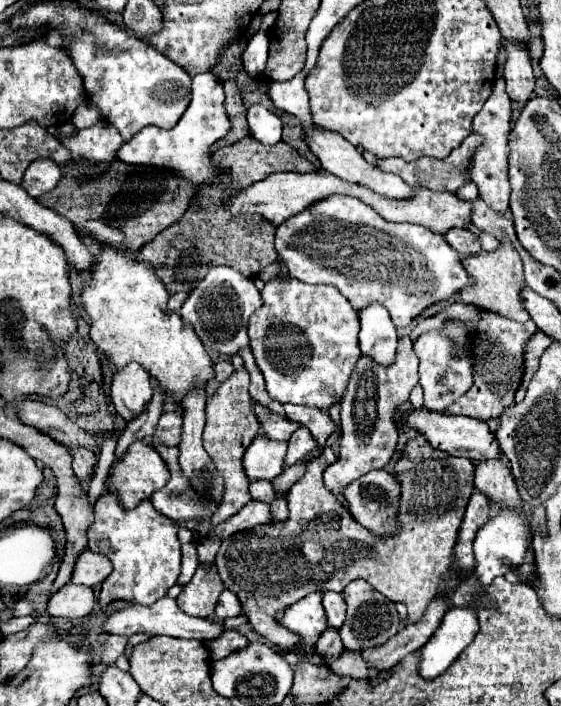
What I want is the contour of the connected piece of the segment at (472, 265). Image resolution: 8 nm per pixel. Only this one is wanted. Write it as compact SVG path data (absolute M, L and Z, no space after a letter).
M508 238L500 240L500 246L492 252L480 252L480 254L470 254L470 256L462 258L462 266L464 266L464 270L468 270L468 276L474 280L472 286L466 286L464 290L460 290L462 302L476 304L484 310L498 312L516 322L530 320L530 316L526 314L526 308L520 300L520 290L524 288L522 260L518 256L518 252L512 248Z

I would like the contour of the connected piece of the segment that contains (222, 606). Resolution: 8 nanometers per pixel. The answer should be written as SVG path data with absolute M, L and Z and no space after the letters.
M224 590L220 594L218 606L216 606L216 616L220 620L224 620L224 618L230 618L230 616L238 616L240 612L242 612L242 608L240 608L240 602L238 602L236 594L232 594L230 590Z

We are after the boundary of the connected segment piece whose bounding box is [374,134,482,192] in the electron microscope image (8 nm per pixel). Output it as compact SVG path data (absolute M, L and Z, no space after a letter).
M470 134L460 148L452 150L452 154L448 158L420 158L416 162L404 162L400 158L390 158L390 160L376 160L374 166L384 170L384 172L394 172L398 174L406 184L410 186L426 186L430 190L436 190L436 192L454 192L456 188L460 188L462 184L468 182L468 166L470 166L470 160L472 160L472 152L480 146L482 138L478 134Z

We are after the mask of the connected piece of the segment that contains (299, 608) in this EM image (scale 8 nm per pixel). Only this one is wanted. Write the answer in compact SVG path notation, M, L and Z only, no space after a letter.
M322 592L308 594L296 604L284 608L280 616L276 616L280 626L298 634L298 646L304 652L314 652L320 634L328 628L326 612L320 600L322 600Z

